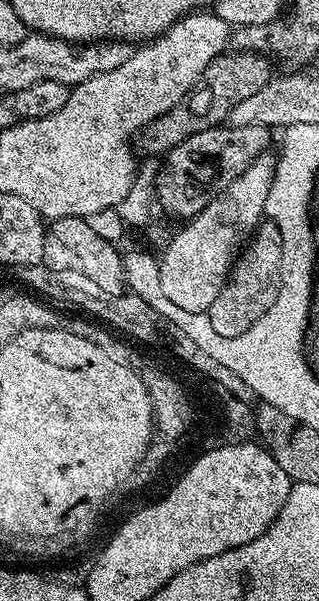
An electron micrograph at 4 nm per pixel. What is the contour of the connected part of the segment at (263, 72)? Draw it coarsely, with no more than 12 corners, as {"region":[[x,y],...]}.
{"region":[[225,51],[134,138],[164,155],[223,126],[274,75],[262,53]]}

